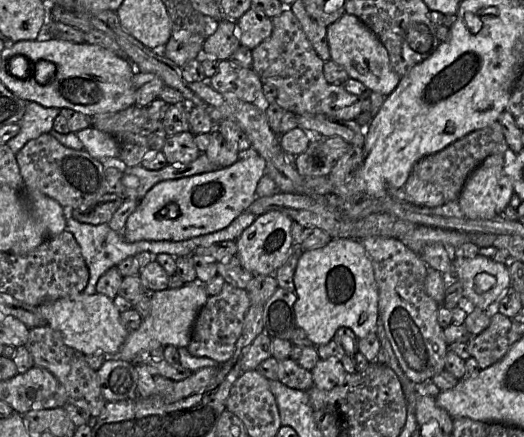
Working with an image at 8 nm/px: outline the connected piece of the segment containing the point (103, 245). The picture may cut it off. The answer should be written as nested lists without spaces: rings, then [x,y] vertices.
[[[64,208],[66,216],[66,231],[70,232],[81,248],[82,256],[89,270],[89,282],[83,293],[86,295],[96,294],[96,284],[98,279],[105,274],[110,268],[116,267],[123,260],[134,257],[142,252],[150,252],[151,254],[169,254],[173,257],[190,257],[199,247],[206,247],[222,241],[236,241],[242,232],[249,227],[256,219],[256,216],[251,213],[242,213],[228,227],[207,234],[198,236],[185,241],[137,241],[128,242],[122,235],[122,232],[111,229],[108,223],[100,225],[90,225],[80,223],[72,218],[73,208]]]

